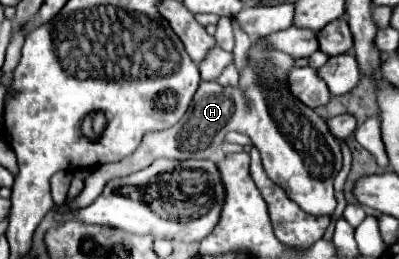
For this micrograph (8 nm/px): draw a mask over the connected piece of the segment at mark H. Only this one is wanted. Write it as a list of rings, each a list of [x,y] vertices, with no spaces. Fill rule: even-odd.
[[[254,44],[250,48],[250,60],[240,76],[238,88],[222,88],[220,84],[202,82],[186,116],[178,124],[162,132],[148,132],[140,148],[132,156],[116,164],[98,166],[94,174],[84,180],[84,190],[74,198],[74,202],[72,198],[68,198],[66,206],[70,210],[90,206],[108,180],[138,172],[162,156],[172,160],[212,158],[220,148],[224,136],[230,130],[236,130],[246,134],[260,150],[268,178],[282,190],[286,190],[290,200],[294,200],[312,216],[332,216],[338,206],[338,200],[334,196],[334,176],[342,168],[340,142],[330,134],[324,118],[320,118],[312,108],[304,106],[288,92],[286,74],[292,64],[294,60],[290,56]]]

